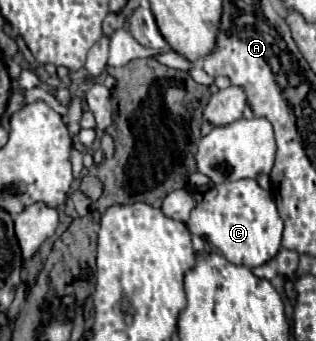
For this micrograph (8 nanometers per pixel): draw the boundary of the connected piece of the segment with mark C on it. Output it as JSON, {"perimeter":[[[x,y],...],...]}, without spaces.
{"perimeter":[[[237,180],[215,184],[209,182],[195,192],[195,208],[187,228],[191,234],[205,238],[229,262],[247,268],[267,264],[281,248],[283,220],[279,218],[275,200],[255,180]]]}

